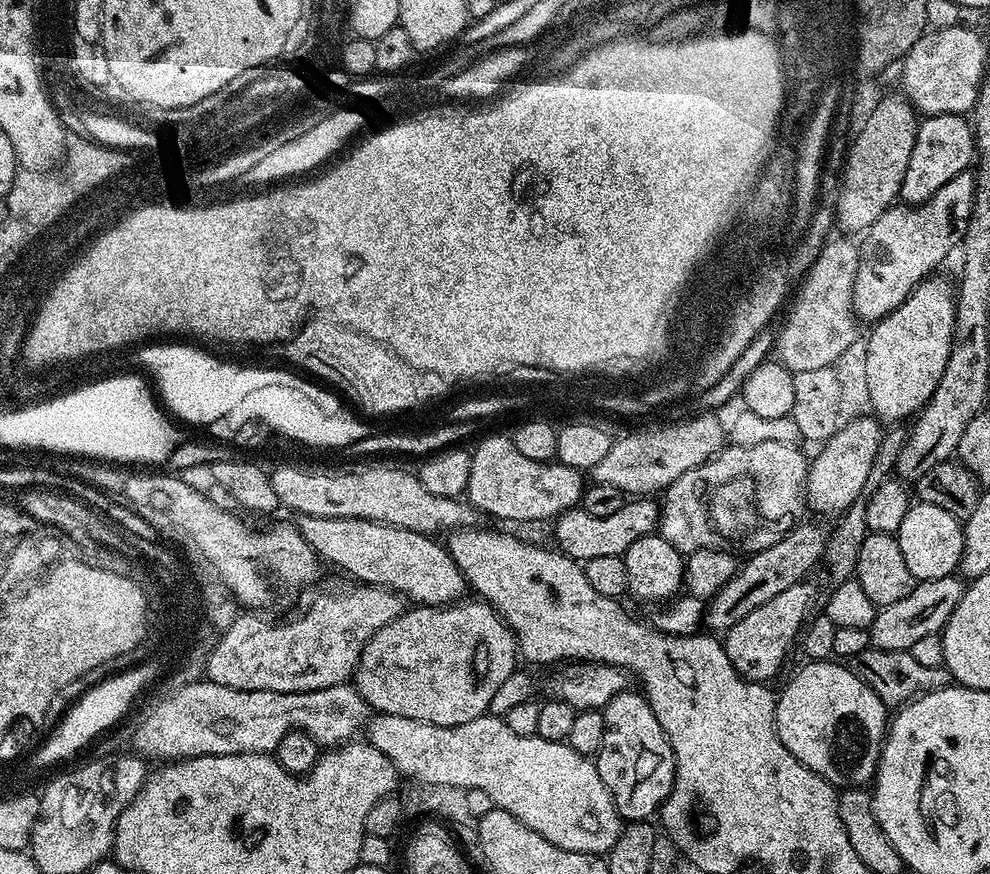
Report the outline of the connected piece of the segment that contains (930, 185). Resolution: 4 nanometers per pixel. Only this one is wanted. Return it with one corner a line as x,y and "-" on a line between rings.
963,115
924,116
919,121
914,142
914,154
910,154
910,166
906,166
906,178
902,182
899,199
905,205
925,204
950,178
965,171
974,160
974,128

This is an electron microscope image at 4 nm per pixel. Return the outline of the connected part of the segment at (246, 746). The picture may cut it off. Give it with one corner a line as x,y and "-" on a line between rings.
207,678
197,679
195,682
184,682
180,689
173,696
168,696
140,725
136,728
136,733
132,736
132,744
141,757
157,756
160,762
175,762
193,756
225,756
226,754
250,754
251,752
275,753
276,747
286,738
288,732
304,732
311,740
315,740
320,746
339,746
345,742
351,741
355,732
359,733
363,729
369,715
370,708
364,703
363,698
356,691
351,683
330,686
322,690
313,692
275,692
274,690
234,690
230,686
218,686
213,680

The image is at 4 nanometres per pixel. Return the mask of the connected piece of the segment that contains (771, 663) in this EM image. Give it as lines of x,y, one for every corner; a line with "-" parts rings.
801,582
790,586
790,590
782,590
770,602
762,602
758,610
750,610
742,622
729,628
722,643
734,670
745,680
768,682
768,679
780,668
784,655
788,652
788,643
801,635
809,615
808,607
816,596
816,588
809,582

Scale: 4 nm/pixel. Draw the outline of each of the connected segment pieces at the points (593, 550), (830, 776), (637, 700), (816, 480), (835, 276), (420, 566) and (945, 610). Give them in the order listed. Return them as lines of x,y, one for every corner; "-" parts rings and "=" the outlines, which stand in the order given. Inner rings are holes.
632,498
614,514
607,518
597,518
595,514
584,511
577,506
570,512
562,512
555,517
555,547
564,555
577,562
587,562
594,558
607,556
623,556
634,542
643,536
651,536
658,528
658,504
652,498
-
655,501
655,502
654,502
=
808,662
805,668
798,669
789,678
788,685
776,696
776,733
782,746
786,746
798,762
814,770
814,774
821,776
833,788
864,788
873,783
880,763
880,750
884,747
890,712
878,694
854,675
851,667
844,665
843,668
840,664
843,663
=
632,691
619,692
602,709
604,733
594,763
621,817
628,822
644,822
659,813
661,804
672,793
676,759
658,718
654,718
654,710
650,710
648,699
639,691
=
872,414
843,421
837,431
819,445
820,453
811,457
806,485
807,507
835,517
847,512
855,500
861,499
865,495
864,487
870,474
870,466
874,466
874,454
878,454
878,446
884,433
885,429
=
837,237
817,251
816,260
791,297
792,310
775,335
775,357
792,374
835,365
842,352
858,339
858,321
852,300
854,278
860,261
859,247
849,237
=
300,516
302,538
316,551
321,561
337,564
349,572
353,581
388,588
413,605
443,608
463,601
469,591
464,575
439,539
423,532
411,532
389,524
376,524
362,518
318,518
=
956,574
913,583
906,598
898,598
898,602
890,602
890,606
877,611
874,622
867,628
871,647
907,652
912,649
914,642
918,642
918,638
937,635
958,606
960,599
964,597
965,587
965,581

